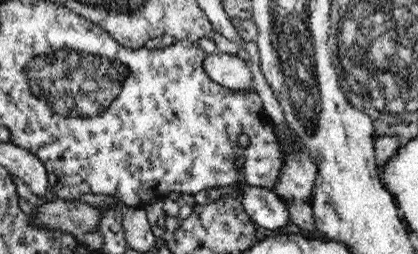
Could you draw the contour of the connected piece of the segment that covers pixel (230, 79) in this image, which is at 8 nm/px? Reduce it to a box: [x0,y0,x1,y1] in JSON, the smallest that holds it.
[203,54,253,90]

